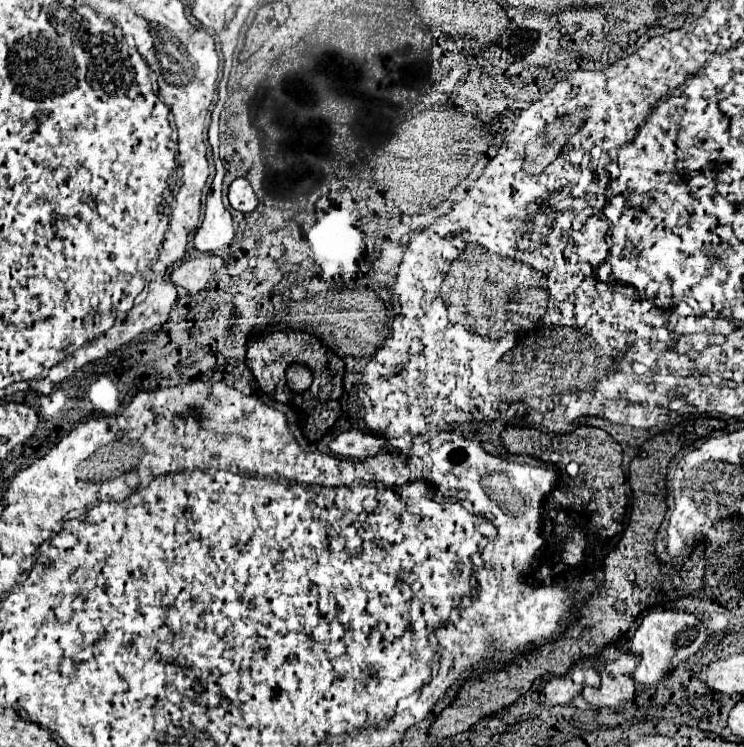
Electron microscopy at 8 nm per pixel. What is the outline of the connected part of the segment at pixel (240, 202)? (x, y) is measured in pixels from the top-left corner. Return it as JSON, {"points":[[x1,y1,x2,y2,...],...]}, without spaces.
{"points":[[234,179,230,183,230,189,228,189,228,201,234,209,242,211,242,213,250,213,256,209,258,205,258,199,250,187,250,183,246,179]]}

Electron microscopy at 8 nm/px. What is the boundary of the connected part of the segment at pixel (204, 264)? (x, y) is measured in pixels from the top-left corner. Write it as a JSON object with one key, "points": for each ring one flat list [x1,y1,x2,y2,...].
{"points":[[216,255,188,259,172,271,172,283,188,289,190,293,198,293,198,291,206,289,212,269,220,269,222,265,224,265,224,259,216,257]]}

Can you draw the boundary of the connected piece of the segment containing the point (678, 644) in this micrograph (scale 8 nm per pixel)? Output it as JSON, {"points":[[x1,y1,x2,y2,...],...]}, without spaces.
{"points":[[648,611,630,641,630,653,638,653,640,661,634,671,634,681,644,685,654,685,662,681,674,667,674,659,684,661,692,657,706,639,706,627,692,613,682,611]]}

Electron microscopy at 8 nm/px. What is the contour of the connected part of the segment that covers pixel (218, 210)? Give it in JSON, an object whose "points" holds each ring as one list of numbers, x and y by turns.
{"points":[[212,119,208,127,208,143,214,151,214,161,216,161,216,175,212,179,212,189,206,199,206,209,204,209,204,221,198,227,194,235,194,247,204,253,212,253,216,249,222,249,230,245,234,239,234,229,232,229,232,215,222,203,222,179,224,179,224,165,218,157,218,119]]}

